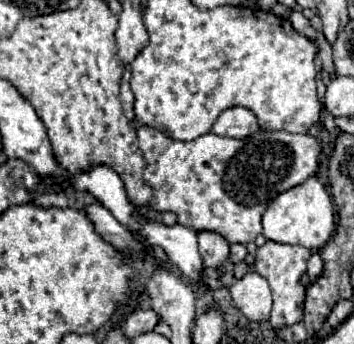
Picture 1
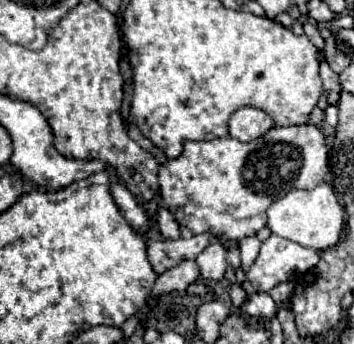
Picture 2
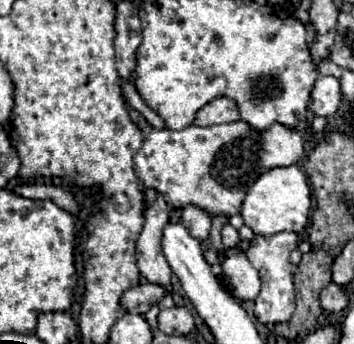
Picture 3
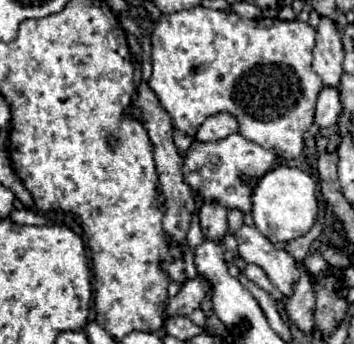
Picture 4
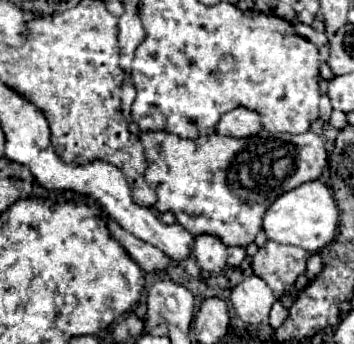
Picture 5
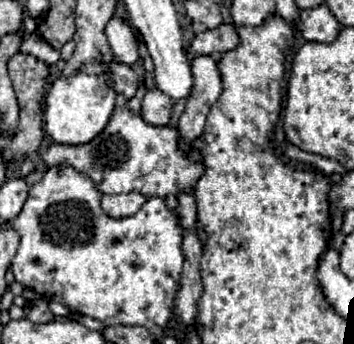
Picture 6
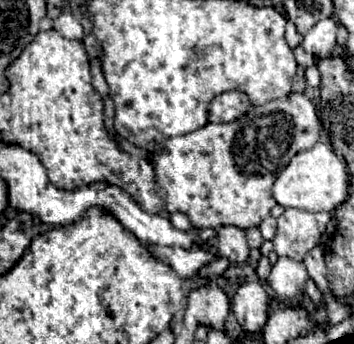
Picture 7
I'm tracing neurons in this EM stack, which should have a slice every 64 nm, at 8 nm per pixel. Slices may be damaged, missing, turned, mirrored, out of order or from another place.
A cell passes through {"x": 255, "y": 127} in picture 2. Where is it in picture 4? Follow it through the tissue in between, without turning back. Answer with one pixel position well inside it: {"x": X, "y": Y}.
{"x": 216, "y": 128}

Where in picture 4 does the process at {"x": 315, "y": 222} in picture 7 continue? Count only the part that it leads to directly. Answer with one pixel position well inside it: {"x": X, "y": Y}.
{"x": 300, "y": 308}

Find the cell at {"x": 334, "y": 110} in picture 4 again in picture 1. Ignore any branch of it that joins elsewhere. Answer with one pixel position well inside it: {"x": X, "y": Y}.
{"x": 342, "y": 98}

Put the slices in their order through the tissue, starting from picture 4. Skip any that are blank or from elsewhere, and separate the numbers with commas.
4, 6, 3, 1, 5, 7, 2

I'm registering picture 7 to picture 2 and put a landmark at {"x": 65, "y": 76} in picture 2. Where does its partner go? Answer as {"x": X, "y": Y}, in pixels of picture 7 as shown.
{"x": 43, "y": 110}

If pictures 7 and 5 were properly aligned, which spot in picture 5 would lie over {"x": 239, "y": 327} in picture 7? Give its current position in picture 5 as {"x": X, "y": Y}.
{"x": 194, "y": 338}

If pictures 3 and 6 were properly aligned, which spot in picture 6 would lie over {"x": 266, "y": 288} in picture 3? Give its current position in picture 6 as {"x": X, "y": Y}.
{"x": 102, "y": 24}

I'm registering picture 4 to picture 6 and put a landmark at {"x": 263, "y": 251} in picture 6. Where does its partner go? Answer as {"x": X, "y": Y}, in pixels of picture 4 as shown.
{"x": 74, "y": 116}

